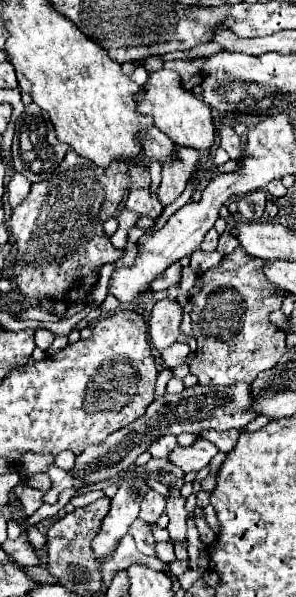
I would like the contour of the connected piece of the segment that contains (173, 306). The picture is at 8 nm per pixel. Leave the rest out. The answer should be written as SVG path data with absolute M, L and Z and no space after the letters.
M164 298L160 302L154 304L152 314L150 314L150 340L152 346L162 352L166 348L170 348L178 334L180 334L180 318L182 318L182 310L180 304L176 300Z

